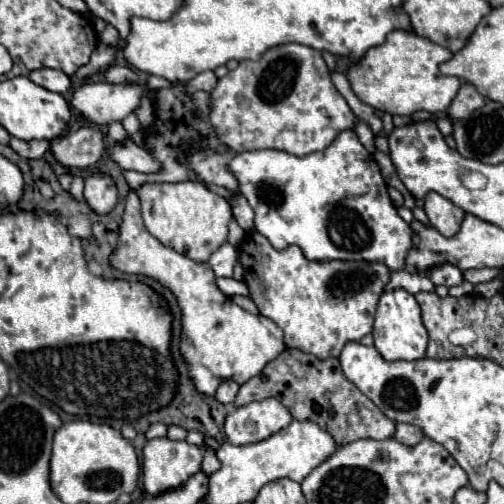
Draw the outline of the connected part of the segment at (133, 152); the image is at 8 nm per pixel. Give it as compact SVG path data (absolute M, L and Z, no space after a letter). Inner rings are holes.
M133 141L115 143L111 155L113 155L113 161L125 171L133 169L139 173L159 173L163 169L161 163L151 153L147 153L145 149L141 149Z

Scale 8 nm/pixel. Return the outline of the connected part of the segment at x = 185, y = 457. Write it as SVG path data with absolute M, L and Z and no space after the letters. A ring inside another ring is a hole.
M157 437L147 441L143 447L143 485L149 495L159 495L169 489L175 489L183 485L191 475L201 471L203 461L203 449L197 445L183 441L171 441L167 437Z

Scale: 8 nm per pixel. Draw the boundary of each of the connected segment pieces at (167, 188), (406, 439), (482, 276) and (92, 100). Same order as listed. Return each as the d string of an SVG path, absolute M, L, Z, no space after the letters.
M163 183L163 185L143 185L137 189L141 199L141 211L147 231L157 237L165 247L193 259L195 263L207 263L211 253L215 253L225 241L229 233L229 223L233 219L231 205L211 193L201 183Z
M397 423L397 429L395 429L395 435L393 435L399 443L403 445L417 445L425 433L421 427L417 425L411 425L411 423Z
M467 269L467 271L463 271L463 277L465 277L465 281L479 285L479 283L487 283L487 281L495 279L499 273L501 273L501 269Z
M87 83L85 89L73 93L71 105L95 125L105 125L111 121L123 121L131 111L137 109L143 85L139 83Z

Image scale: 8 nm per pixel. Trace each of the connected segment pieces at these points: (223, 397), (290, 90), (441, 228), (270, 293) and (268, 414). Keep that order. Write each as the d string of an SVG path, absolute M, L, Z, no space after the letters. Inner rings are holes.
M223 381L223 383L219 385L219 389L217 389L215 399L217 399L219 403L223 403L223 405L231 405L233 399L235 399L235 395L237 395L237 391L239 391L239 385L237 385L235 381Z
M291 43L269 49L259 61L241 61L237 69L221 77L209 93L209 121L219 141L235 153L251 149L279 149L303 157L329 147L341 131L353 129L359 119L335 89L321 53L307 45Z
M429 193L425 197L425 213L431 221L431 225L445 237L453 237L457 235L459 227L461 227L461 221L465 217L465 213L453 205L449 199L445 199L443 195L439 193Z
M247 231L245 239L239 247L241 263L245 269L245 283L251 291L251 299L257 305L259 313L271 319L283 333L285 345L293 349L301 349L319 359L339 357L343 345L347 341L359 341L373 329L373 315L381 293L391 277L383 265L371 265L365 261L309 261L299 247L289 247L285 251L277 251L261 233Z
M277 399L253 401L229 411L225 419L225 435L231 445L247 445L285 429L291 419L289 409Z

